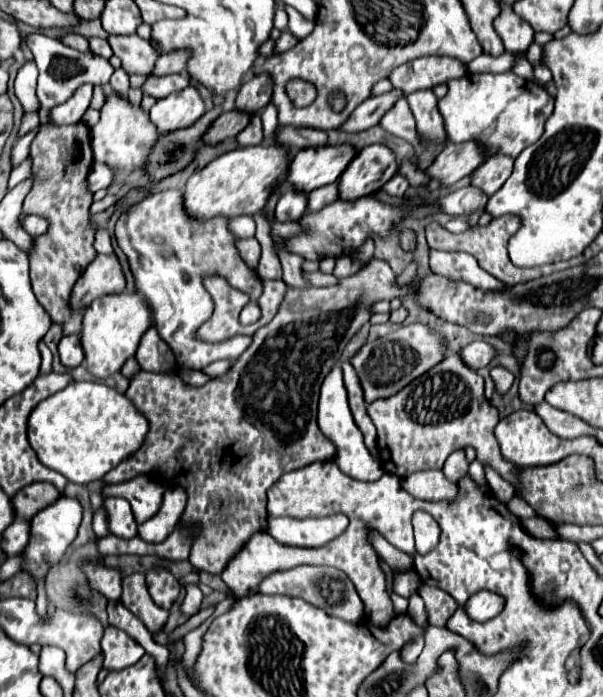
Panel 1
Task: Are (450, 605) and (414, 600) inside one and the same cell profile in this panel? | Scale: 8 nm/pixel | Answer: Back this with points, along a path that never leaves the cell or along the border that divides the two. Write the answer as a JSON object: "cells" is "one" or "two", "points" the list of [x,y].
{"cells":"two","points":[[418,591],[418,594],[420,594],[425,604],[425,609],[427,612],[426,621],[428,624]]}

